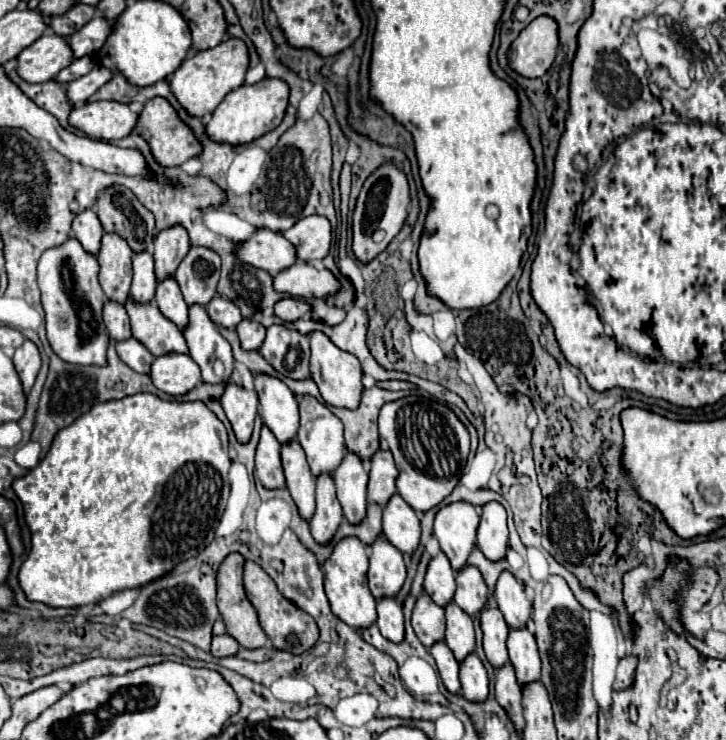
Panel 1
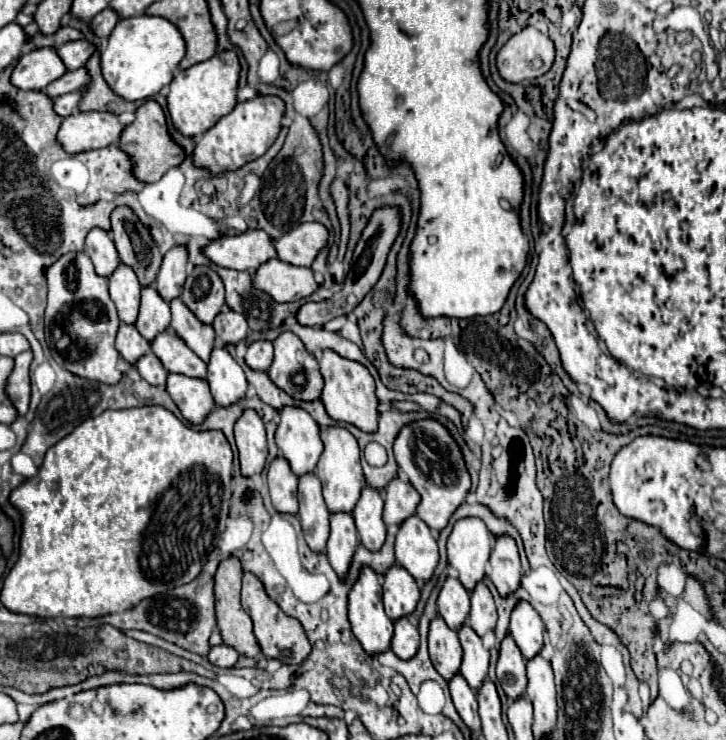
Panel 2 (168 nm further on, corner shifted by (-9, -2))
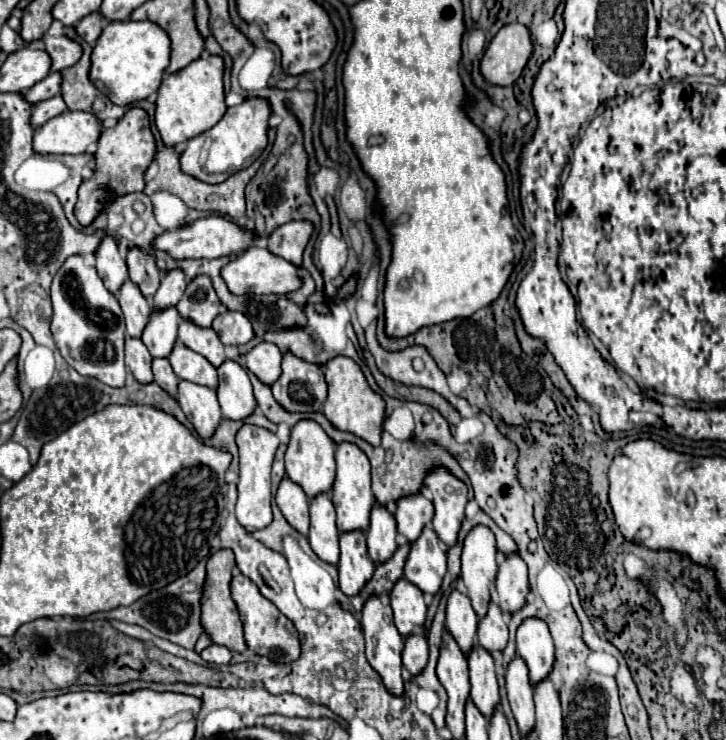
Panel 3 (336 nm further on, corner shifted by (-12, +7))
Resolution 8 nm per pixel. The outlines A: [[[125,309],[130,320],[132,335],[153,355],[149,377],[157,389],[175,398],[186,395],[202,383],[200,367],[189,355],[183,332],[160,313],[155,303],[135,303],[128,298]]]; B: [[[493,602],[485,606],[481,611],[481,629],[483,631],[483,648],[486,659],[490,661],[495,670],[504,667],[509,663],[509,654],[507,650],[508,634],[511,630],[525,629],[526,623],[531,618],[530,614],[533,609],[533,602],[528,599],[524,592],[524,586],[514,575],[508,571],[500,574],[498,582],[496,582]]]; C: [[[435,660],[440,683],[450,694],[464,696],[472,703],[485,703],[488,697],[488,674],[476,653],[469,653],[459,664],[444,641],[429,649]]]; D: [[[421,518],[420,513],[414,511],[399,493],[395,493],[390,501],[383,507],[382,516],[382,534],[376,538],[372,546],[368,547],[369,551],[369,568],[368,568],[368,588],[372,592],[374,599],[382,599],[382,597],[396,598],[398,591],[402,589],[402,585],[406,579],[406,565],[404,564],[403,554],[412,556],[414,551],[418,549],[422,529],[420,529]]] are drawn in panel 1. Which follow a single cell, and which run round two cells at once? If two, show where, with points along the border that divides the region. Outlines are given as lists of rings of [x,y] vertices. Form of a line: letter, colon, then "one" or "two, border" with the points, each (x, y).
A: two, border (188, 354), (168, 353), (153, 358)
B: two, border (493, 601), (502, 616), (510, 630)
C: two, border (459, 664), (458, 680), (461, 695)
D: two, border (382, 533), (391, 544), (402, 554)

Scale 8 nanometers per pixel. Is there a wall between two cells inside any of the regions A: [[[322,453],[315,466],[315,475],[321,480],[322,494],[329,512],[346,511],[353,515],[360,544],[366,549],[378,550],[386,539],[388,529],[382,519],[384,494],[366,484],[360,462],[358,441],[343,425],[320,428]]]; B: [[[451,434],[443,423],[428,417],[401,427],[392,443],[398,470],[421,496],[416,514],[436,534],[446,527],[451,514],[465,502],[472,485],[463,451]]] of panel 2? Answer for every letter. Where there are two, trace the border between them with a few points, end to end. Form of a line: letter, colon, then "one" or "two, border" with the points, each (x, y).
A: two, border (366, 484), (360, 490), (360, 494), (351, 512)
B: one

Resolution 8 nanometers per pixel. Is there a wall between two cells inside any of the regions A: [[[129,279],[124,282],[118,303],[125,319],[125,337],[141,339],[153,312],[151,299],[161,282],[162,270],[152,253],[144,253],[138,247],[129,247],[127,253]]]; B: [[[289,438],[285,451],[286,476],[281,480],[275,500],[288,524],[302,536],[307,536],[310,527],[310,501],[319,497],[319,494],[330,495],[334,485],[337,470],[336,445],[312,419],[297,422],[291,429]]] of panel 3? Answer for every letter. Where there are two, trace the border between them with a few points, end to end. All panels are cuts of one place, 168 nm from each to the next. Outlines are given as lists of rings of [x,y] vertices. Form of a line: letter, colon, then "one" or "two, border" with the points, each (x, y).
A: two, border (128, 279), (139, 290), (149, 300)
B: two, border (285, 477), (294, 481), (310, 500)

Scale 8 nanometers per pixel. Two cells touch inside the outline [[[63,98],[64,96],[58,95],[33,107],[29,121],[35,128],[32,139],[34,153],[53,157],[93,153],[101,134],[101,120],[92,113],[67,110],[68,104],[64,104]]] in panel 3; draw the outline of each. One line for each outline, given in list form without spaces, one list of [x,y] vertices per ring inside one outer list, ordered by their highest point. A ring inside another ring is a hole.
[[[58,95],[34,106],[32,115],[29,118],[30,125],[32,125],[33,128],[38,128],[39,126],[46,124],[48,120],[66,111],[68,104],[64,104],[64,100],[62,100],[63,98],[64,96]]]
[[[67,110],[48,120],[43,126],[35,128],[32,139],[32,148],[35,154],[51,155],[78,155],[93,153],[97,147],[97,139],[100,138],[101,120],[92,113]]]

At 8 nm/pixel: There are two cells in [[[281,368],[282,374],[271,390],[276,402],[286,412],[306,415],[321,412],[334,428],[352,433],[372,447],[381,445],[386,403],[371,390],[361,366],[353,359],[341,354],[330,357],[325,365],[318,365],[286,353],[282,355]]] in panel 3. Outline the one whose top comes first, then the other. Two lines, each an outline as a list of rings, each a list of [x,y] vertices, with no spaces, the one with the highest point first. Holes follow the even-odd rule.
[[[292,353],[282,355],[281,362],[282,374],[274,384],[271,390],[276,402],[288,413],[313,414],[321,412],[327,397],[327,384],[323,365],[311,364],[305,360],[300,360]]]
[[[344,356],[330,357],[323,365],[327,397],[321,413],[340,431],[348,432],[368,442],[372,447],[380,446],[383,424],[385,420],[386,403],[383,397],[375,394],[368,386],[363,371],[353,359]]]

